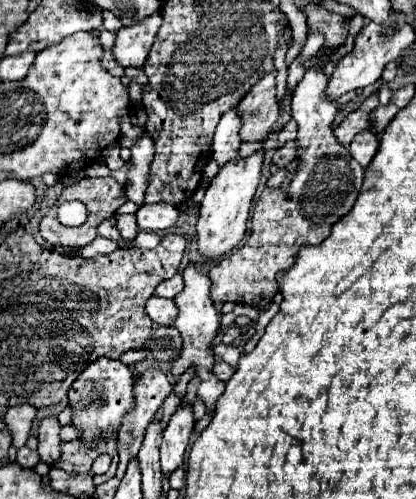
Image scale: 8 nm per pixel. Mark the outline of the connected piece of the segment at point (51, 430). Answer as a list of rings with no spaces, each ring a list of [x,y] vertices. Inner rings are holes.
[[[46,417],[40,421],[40,433],[38,433],[38,455],[40,463],[46,463],[52,467],[60,459],[60,423],[56,417]]]

